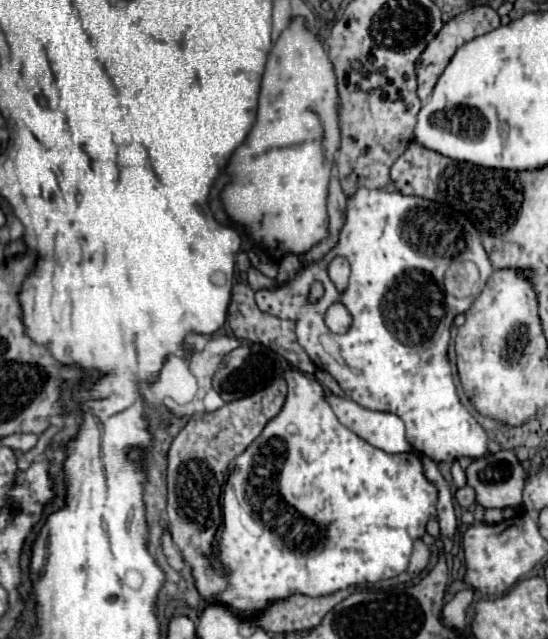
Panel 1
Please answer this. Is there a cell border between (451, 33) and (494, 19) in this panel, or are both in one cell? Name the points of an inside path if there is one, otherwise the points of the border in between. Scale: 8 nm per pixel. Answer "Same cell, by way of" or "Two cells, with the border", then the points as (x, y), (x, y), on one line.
Same cell, by way of (481, 11), (486, 9)

